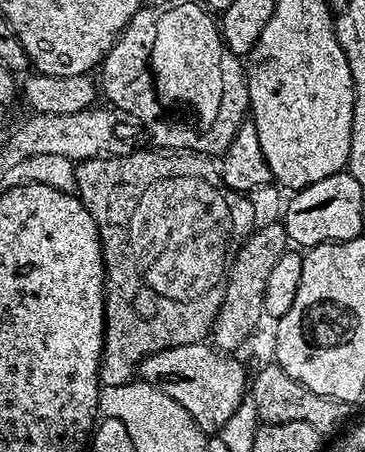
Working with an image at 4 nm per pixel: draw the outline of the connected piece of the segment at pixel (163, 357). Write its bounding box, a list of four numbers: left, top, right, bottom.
[139,342,251,433]

